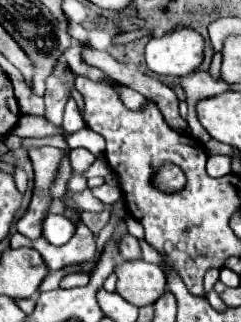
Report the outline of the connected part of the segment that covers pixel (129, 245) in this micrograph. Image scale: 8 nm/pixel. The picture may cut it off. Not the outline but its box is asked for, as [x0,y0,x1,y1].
[119,233,141,261]

